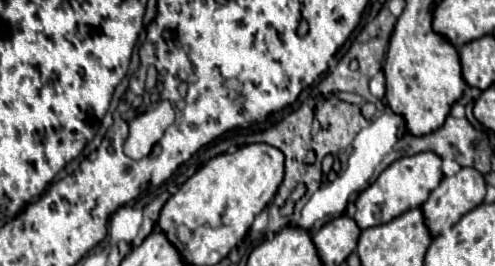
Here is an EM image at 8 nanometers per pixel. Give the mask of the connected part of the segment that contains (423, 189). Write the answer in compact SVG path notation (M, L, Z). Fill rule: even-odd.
M420 152L416 156L404 156L400 160L396 160L394 164L390 164L378 178L374 184L370 184L364 192L360 192L360 196L356 198L356 214L354 214L354 222L358 224L358 228L372 228L372 226L380 226L386 224L390 220L394 220L396 216L404 214L410 208L420 208L426 198L430 196L430 192L440 184L442 180L442 160L432 154L432 152Z

